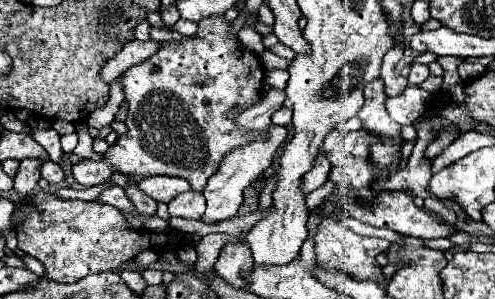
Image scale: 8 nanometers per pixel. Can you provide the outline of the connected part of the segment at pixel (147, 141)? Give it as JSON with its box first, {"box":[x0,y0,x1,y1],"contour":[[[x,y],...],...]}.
{"box":[72,16,268,192],"contour":[[[208,16],[208,18],[204,18],[204,20],[198,22],[198,32],[196,32],[196,36],[192,36],[192,38],[188,38],[188,40],[182,40],[182,42],[174,42],[174,40],[172,40],[172,42],[160,42],[160,50],[158,50],[156,54],[152,54],[148,60],[144,60],[144,62],[140,62],[140,64],[128,68],[122,76],[118,76],[118,80],[120,80],[120,84],[122,84],[122,88],[124,88],[126,102],[128,102],[128,116],[126,116],[126,128],[128,128],[128,132],[122,134],[122,136],[116,140],[116,144],[110,146],[110,148],[106,150],[106,154],[104,154],[98,162],[94,162],[94,160],[82,160],[82,162],[74,164],[74,166],[72,166],[72,174],[74,174],[76,182],[80,182],[82,186],[96,186],[96,184],[108,182],[108,180],[112,178],[112,174],[116,174],[116,172],[122,172],[124,176],[144,176],[144,178],[146,178],[146,176],[176,176],[176,178],[188,180],[190,186],[192,186],[192,190],[202,192],[204,186],[206,186],[206,182],[208,182],[208,178],[218,170],[220,162],[224,160],[224,156],[226,156],[230,150],[242,148],[242,146],[246,146],[246,144],[250,144],[250,142],[254,142],[254,140],[260,140],[260,138],[268,138],[268,132],[266,132],[266,130],[260,130],[260,132],[240,132],[238,124],[236,124],[234,118],[232,118],[232,112],[234,112],[236,108],[240,108],[240,106],[246,106],[246,108],[248,108],[248,106],[256,104],[256,102],[262,98],[264,66],[262,66],[260,58],[258,58],[252,50],[248,50],[248,48],[238,40],[238,36],[230,36],[230,26],[232,26],[232,22],[226,20],[224,16]]]}

